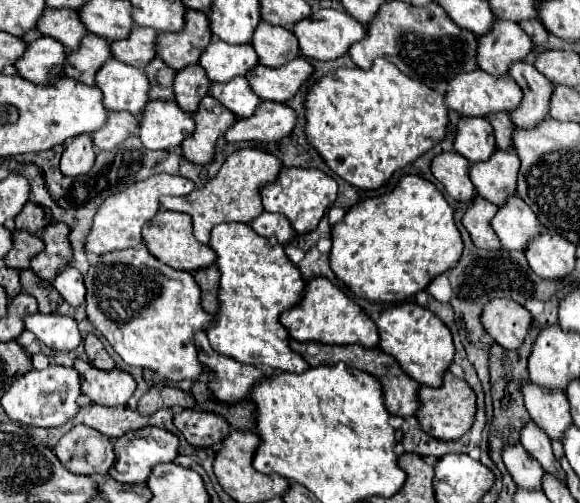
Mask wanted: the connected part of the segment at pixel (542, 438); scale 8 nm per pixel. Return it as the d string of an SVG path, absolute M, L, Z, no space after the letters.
M534 421L524 423L520 429L520 443L528 449L528 453L544 469L552 471L552 475L556 475L556 477L560 477L560 481L564 481L564 471L560 471L560 465L556 463L556 457L554 457L552 447L550 447L550 439L548 439L544 429L540 429Z

